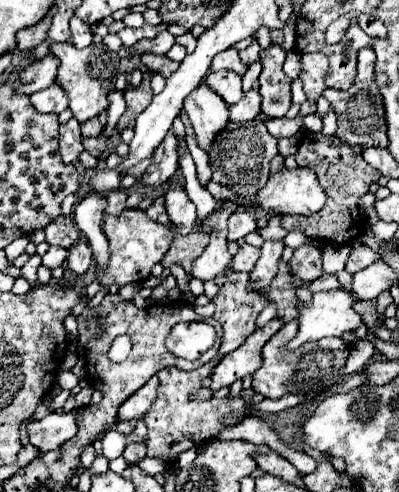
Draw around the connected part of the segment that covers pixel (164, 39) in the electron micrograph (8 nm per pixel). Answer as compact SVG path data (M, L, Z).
M163 30L163 32L159 32L153 40L141 40L141 42L137 42L135 44L135 54L145 54L145 52L153 52L153 54L163 54L163 52L167 52L171 46L175 44L175 36L173 34L169 34L167 30Z

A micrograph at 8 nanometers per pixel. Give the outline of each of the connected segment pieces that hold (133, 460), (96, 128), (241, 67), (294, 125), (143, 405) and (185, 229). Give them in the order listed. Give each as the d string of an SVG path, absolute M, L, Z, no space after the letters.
M129 444L123 452L127 464L137 464L139 460L145 458L145 444Z
M93 118L93 120L87 120L81 124L83 136L99 136L101 132L103 132L103 124L99 122L99 118Z
M229 48L229 50L221 52L221 54L217 54L217 56L213 58L211 70L233 70L233 72L237 72L237 74L241 74L241 76L247 72L247 68L245 68L245 64L241 62L239 52L237 52L235 48Z
M297 116L293 120L287 120L287 118L273 118L267 122L267 130L273 138L291 138L295 136L303 126L303 118Z
M153 376L145 386L141 386L129 400L125 400L125 404L121 404L119 408L119 422L123 420L133 420L133 418L141 418L149 406L155 400L155 392L159 386L159 378Z
M173 184L165 192L165 206L171 224L177 226L181 236L187 236L193 230L197 214L195 214L195 204L189 200L183 184Z

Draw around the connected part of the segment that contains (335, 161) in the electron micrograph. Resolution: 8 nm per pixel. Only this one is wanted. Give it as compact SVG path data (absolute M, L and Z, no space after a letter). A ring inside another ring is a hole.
M309 132L301 140L295 160L301 168L309 168L317 174L319 184L327 194L327 204L315 216L283 216L283 228L301 230L309 238L319 238L325 244L347 244L349 238L359 236L365 230L365 220L359 214L357 200L369 190L373 182L381 178L381 174L363 160L361 148L347 148L347 144L341 144L341 140L339 146L331 146L331 138L327 138L325 134Z

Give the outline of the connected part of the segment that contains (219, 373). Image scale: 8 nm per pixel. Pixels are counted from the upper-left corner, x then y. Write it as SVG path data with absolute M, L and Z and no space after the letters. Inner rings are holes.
M271 320L263 328L257 328L243 344L241 348L227 354L211 372L211 384L209 390L217 392L225 386L231 386L237 380L243 380L245 376L251 376L261 366L261 350L265 342L283 326L281 320Z

